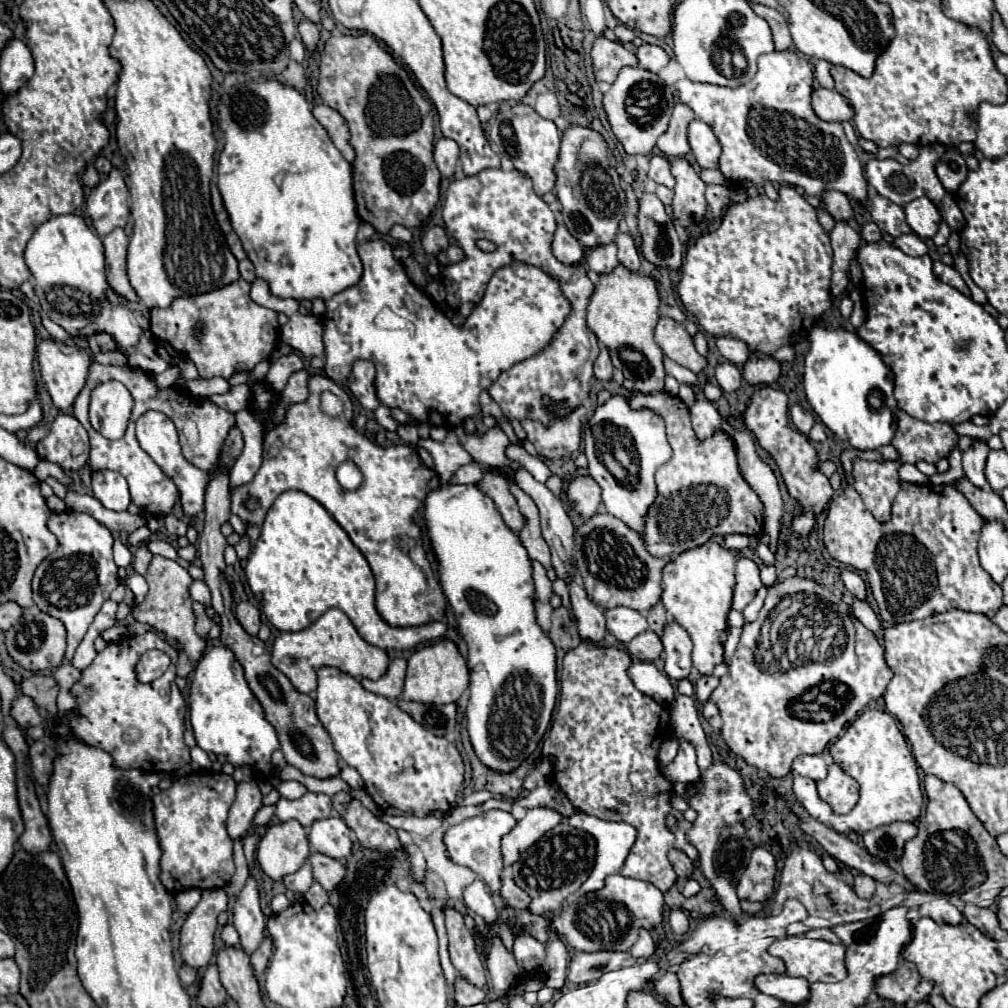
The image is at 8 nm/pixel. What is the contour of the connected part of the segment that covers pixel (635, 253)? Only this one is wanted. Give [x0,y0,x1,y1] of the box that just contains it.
[615,231,639,271]

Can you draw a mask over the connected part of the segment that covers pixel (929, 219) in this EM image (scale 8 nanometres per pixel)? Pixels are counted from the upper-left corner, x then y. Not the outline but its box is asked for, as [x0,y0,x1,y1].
[905,197,941,239]

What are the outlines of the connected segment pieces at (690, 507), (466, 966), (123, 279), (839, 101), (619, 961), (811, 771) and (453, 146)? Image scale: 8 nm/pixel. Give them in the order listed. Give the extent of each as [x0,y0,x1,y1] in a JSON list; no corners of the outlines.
[[629,393,763,557],[443,907,487,987],[103,229,139,301],[811,87,853,121],[567,951,637,985],[793,755,829,781],[435,135,459,179]]

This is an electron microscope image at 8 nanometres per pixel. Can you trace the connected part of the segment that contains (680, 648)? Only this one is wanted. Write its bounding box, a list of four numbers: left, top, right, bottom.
[663,621,691,679]

